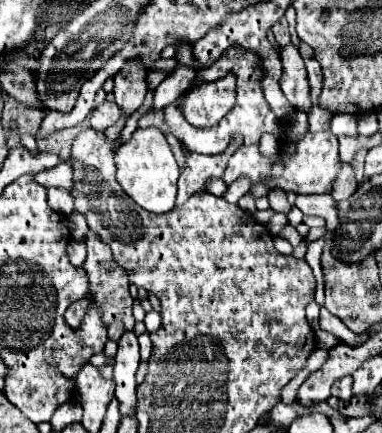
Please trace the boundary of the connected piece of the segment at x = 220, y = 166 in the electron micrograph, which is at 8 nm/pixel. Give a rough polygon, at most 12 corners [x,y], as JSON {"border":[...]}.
{"border":[[187,153],[177,205],[221,177],[227,157]]}

